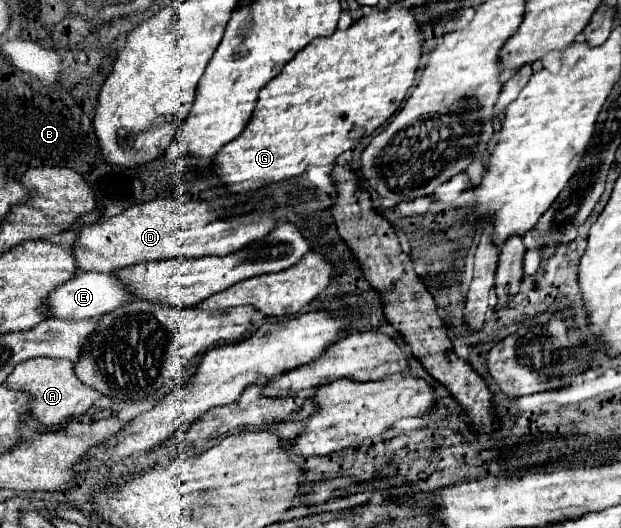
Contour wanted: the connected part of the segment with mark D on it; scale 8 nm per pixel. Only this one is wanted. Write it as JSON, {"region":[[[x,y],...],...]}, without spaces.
{"region":[[[158,198],[145,202],[145,204],[135,204],[127,210],[123,210],[117,216],[101,216],[95,224],[83,224],[79,228],[77,240],[73,244],[73,254],[77,268],[83,272],[115,272],[125,266],[133,266],[139,262],[151,262],[151,260],[167,260],[167,258],[199,258],[199,256],[227,256],[229,252],[237,252],[243,246],[247,246],[253,240],[263,238],[269,230],[275,228],[275,220],[267,216],[257,216],[255,222],[247,222],[247,216],[237,218],[231,222],[230,218],[213,218],[213,212],[209,210],[207,202],[187,202],[179,204],[175,200]]]}

